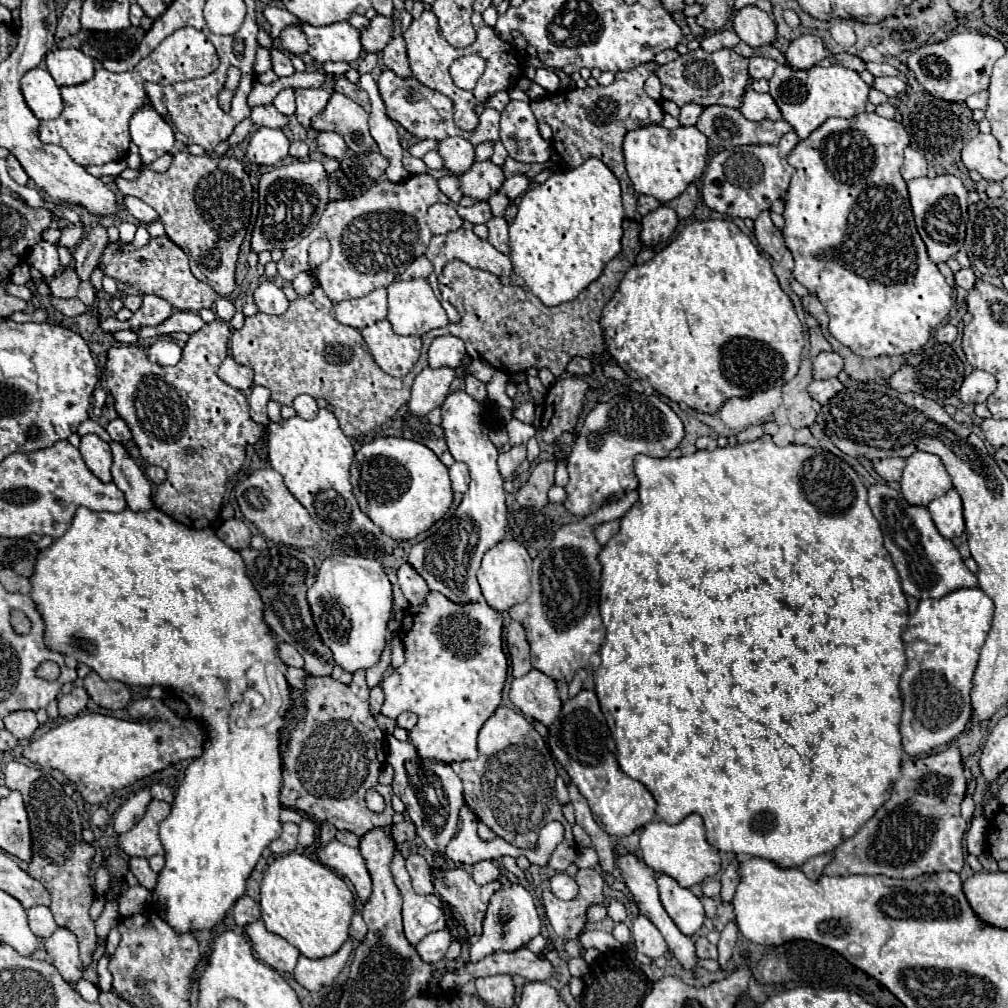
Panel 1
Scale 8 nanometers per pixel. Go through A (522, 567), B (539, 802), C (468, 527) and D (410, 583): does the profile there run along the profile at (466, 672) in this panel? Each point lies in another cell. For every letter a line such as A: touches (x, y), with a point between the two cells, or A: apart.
A: touches (491, 606)
B: touches (476, 740)
C: touches (453, 600)
D: touches (420, 603)

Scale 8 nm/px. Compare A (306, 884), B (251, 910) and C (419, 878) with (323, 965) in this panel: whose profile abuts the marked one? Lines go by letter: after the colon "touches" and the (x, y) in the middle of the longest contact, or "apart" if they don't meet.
A: touches (323, 957)
B: apart
C: apart

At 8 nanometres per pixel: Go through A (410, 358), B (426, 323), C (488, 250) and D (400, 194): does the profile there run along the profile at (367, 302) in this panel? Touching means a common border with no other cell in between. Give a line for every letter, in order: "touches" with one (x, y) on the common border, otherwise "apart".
A: touches (372, 323)
B: touches (386, 302)
C: apart
D: touches (361, 297)

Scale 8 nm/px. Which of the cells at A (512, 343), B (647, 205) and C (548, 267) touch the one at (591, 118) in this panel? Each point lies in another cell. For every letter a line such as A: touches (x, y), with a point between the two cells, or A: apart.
A: touches (632, 219)
B: touches (636, 207)
C: touches (611, 171)

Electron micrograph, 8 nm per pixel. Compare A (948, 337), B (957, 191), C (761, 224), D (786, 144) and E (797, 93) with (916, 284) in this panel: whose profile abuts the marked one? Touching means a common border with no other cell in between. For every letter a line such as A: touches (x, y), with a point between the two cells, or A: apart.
A: touches (940, 325)
B: touches (916, 227)
C: touches (784, 240)
D: touches (792, 149)
E: touches (827, 119)

